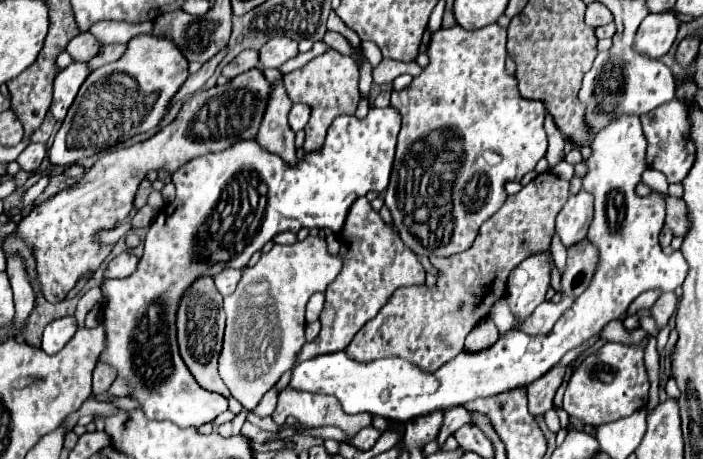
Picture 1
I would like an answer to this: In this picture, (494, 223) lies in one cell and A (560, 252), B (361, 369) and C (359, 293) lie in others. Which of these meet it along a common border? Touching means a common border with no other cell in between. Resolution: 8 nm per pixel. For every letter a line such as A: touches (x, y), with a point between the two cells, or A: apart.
A: touches (550, 241)
B: touches (403, 360)
C: touches (379, 310)

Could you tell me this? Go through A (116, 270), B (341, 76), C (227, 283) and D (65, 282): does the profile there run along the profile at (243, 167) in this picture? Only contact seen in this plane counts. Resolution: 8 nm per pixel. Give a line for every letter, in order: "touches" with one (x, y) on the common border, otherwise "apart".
A: touches (126, 276)
B: touches (327, 129)
C: touches (226, 268)
D: touches (210, 152)

